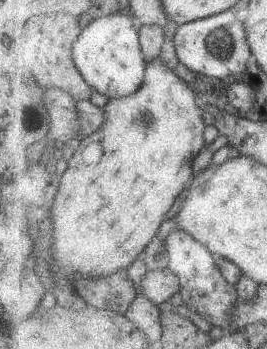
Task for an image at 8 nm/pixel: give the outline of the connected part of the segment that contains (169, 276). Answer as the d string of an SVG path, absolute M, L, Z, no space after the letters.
M169 267L161 271L150 270L143 282L145 296L157 305L169 302L173 296L181 293L181 288L181 278Z

